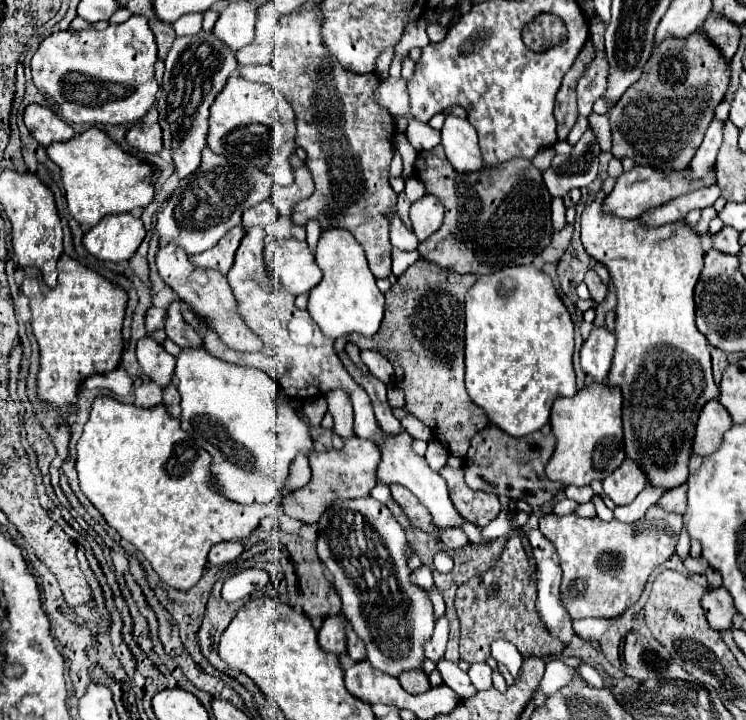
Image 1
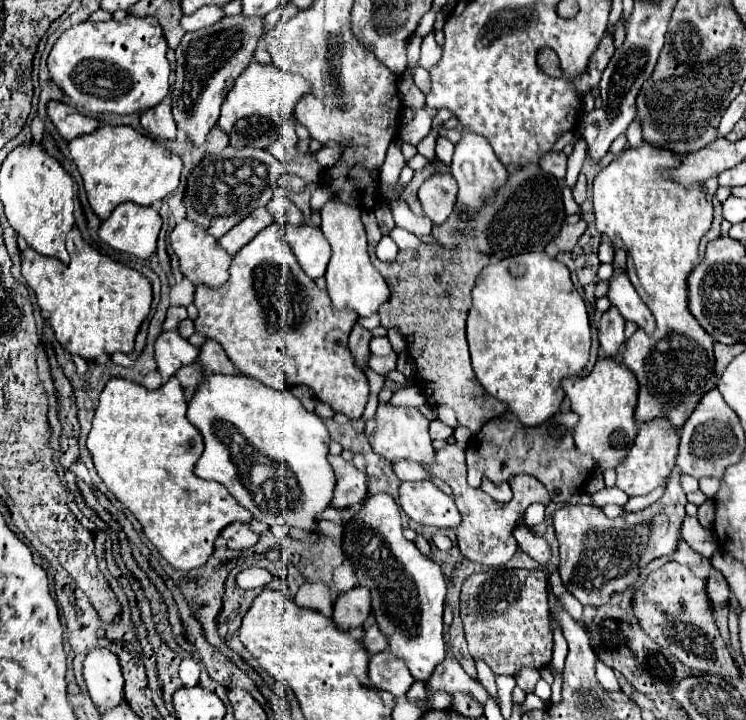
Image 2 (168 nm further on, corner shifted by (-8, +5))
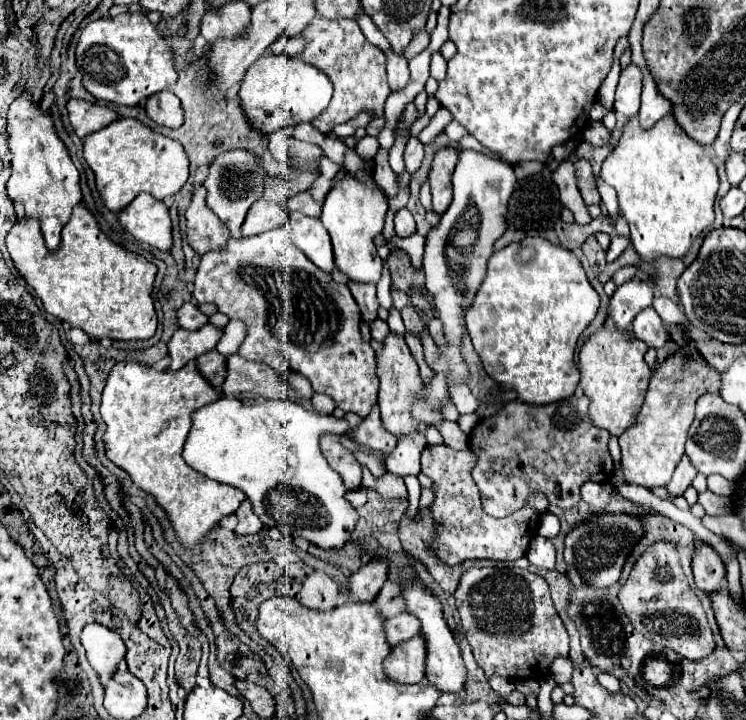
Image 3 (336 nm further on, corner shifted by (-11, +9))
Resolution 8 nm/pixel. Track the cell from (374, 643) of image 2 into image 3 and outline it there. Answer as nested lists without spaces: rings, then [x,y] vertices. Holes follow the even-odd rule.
[[[400,613],[384,621],[384,635],[390,647],[408,641],[418,633],[420,633],[420,621],[416,621],[416,617],[408,617],[408,613]]]

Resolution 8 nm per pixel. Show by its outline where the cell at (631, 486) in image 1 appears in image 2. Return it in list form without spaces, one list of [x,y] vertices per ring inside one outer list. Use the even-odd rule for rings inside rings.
[[[665,419],[661,421],[649,421],[649,425],[639,425],[637,439],[633,443],[633,449],[625,455],[625,461],[617,465],[617,487],[625,491],[629,497],[633,495],[647,495],[653,489],[661,487],[665,479],[669,477],[671,469],[675,467],[677,449],[679,449],[679,435],[665,425]]]

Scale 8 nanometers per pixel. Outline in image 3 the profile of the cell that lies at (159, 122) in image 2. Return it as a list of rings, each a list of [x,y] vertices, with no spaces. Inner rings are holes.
[[[172,91],[152,95],[146,101],[146,113],[154,123],[170,127],[170,129],[176,129],[176,127],[180,127],[184,123],[180,99]]]

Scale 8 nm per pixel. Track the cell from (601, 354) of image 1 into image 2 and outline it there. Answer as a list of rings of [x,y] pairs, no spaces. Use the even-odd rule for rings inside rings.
[[[611,305],[603,313],[601,323],[599,323],[599,343],[601,343],[601,353],[605,357],[617,357],[619,347],[625,343],[623,329],[625,329],[625,319]]]

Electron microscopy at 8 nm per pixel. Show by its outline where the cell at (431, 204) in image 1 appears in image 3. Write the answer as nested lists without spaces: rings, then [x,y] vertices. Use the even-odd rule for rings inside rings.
[[[454,147],[440,149],[434,155],[428,181],[432,189],[432,209],[438,215],[442,215],[452,201],[452,169],[456,167],[456,161],[458,161],[458,149]]]

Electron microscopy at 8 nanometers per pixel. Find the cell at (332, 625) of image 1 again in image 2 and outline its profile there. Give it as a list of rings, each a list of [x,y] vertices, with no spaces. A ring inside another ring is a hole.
[[[357,585],[351,591],[337,597],[333,619],[341,629],[351,631],[361,627],[363,621],[369,617],[369,613],[371,613],[369,589],[365,589],[363,585]]]

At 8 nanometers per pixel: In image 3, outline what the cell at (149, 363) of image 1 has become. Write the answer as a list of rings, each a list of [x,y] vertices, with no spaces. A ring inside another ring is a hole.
[[[210,323],[196,329],[196,331],[186,331],[186,329],[176,329],[172,339],[168,341],[168,355],[172,359],[170,369],[178,371],[184,367],[188,361],[194,361],[198,355],[208,353],[216,347],[222,331],[212,327]]]

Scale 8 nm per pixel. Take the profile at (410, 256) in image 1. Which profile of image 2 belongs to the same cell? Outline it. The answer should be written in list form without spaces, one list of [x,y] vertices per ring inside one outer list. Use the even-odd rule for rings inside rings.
[[[395,227],[395,229],[389,233],[389,237],[397,243],[399,249],[409,249],[409,247],[419,247],[419,245],[421,245],[421,241],[419,241],[413,233],[409,233],[409,231],[401,229],[401,227]]]

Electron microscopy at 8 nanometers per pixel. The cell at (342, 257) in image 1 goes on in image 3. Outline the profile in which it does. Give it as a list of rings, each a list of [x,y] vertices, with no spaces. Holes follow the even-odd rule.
[[[352,175],[338,181],[326,195],[320,221],[332,237],[334,263],[352,283],[376,285],[382,277],[382,259],[376,253],[374,237],[384,227],[384,217],[388,211],[388,201],[374,181],[360,183]]]

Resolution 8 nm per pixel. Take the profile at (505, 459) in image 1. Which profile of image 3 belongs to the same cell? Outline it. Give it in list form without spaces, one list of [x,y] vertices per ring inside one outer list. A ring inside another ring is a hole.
[[[570,397],[566,401],[550,405],[526,405],[522,401],[510,401],[506,407],[488,419],[482,419],[470,433],[470,449],[476,453],[478,461],[472,469],[472,479],[476,481],[486,513],[492,517],[506,517],[520,509],[530,491],[542,491],[548,501],[556,507],[570,509],[580,501],[580,487],[586,481],[608,481],[614,467],[608,451],[610,435],[604,429],[596,429],[588,421],[588,397]]]

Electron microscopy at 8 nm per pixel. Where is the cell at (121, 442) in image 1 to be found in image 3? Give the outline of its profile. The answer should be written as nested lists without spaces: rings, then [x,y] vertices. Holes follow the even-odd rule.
[[[122,361],[112,367],[102,393],[100,415],[106,423],[106,457],[124,469],[134,485],[156,499],[178,543],[188,549],[202,545],[212,527],[236,513],[246,499],[240,489],[196,473],[182,459],[182,449],[192,429],[192,411],[212,403],[216,397],[216,389],[196,373],[196,363],[188,363],[178,371],[154,371],[134,361]]]

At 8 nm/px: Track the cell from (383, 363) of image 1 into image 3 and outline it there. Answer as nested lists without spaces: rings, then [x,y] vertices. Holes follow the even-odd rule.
[[[376,319],[374,323],[372,323],[372,337],[376,339],[376,341],[384,341],[386,339],[386,335],[390,333],[390,329],[388,329],[388,323],[384,323],[384,321],[380,321],[380,319]]]

